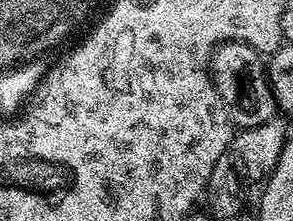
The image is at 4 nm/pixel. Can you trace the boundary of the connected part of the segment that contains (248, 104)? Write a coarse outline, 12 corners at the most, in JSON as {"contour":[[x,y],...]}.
{"contour":[[237,41],[211,55],[213,85],[236,128],[276,118],[269,67]]}

